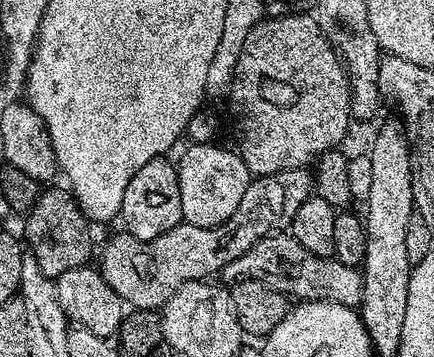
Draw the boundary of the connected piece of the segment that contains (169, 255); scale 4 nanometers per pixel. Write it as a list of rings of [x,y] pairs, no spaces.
[[[290,168],[289,171],[281,171],[275,176],[254,177],[247,184],[244,197],[233,214],[216,227],[193,226],[192,223],[183,221],[165,234],[158,235],[151,241],[137,239],[136,236],[123,230],[109,244],[100,265],[100,272],[107,280],[107,284],[121,297],[126,305],[132,309],[149,309],[156,311],[162,309],[169,297],[176,292],[181,285],[191,280],[207,280],[211,275],[222,273],[225,266],[241,258],[248,253],[263,237],[276,235],[286,231],[293,220],[297,210],[310,199],[314,191],[314,175],[307,168]]]

